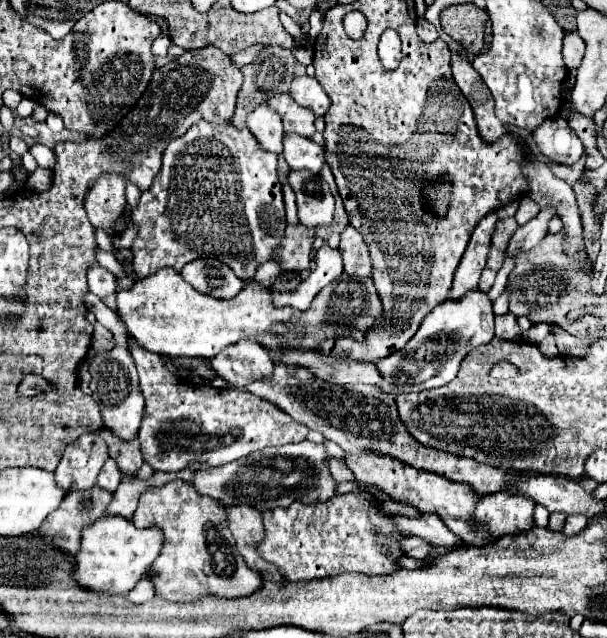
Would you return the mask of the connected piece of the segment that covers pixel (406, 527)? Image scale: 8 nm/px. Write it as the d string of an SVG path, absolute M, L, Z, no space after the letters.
M397 514L395 522L403 536L423 536L441 550L455 550L463 546L463 540L447 528L447 524L441 520L439 514L423 514L415 520Z

